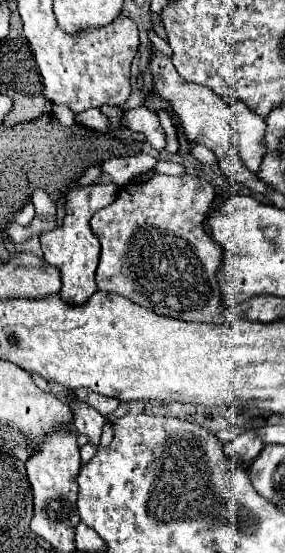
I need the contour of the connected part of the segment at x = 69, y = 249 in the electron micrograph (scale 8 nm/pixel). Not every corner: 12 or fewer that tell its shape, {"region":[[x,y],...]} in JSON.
{"region":[[117,184],[69,188],[65,218],[41,232],[61,270],[61,298],[83,304],[97,290],[99,240],[89,220],[117,198]]}

